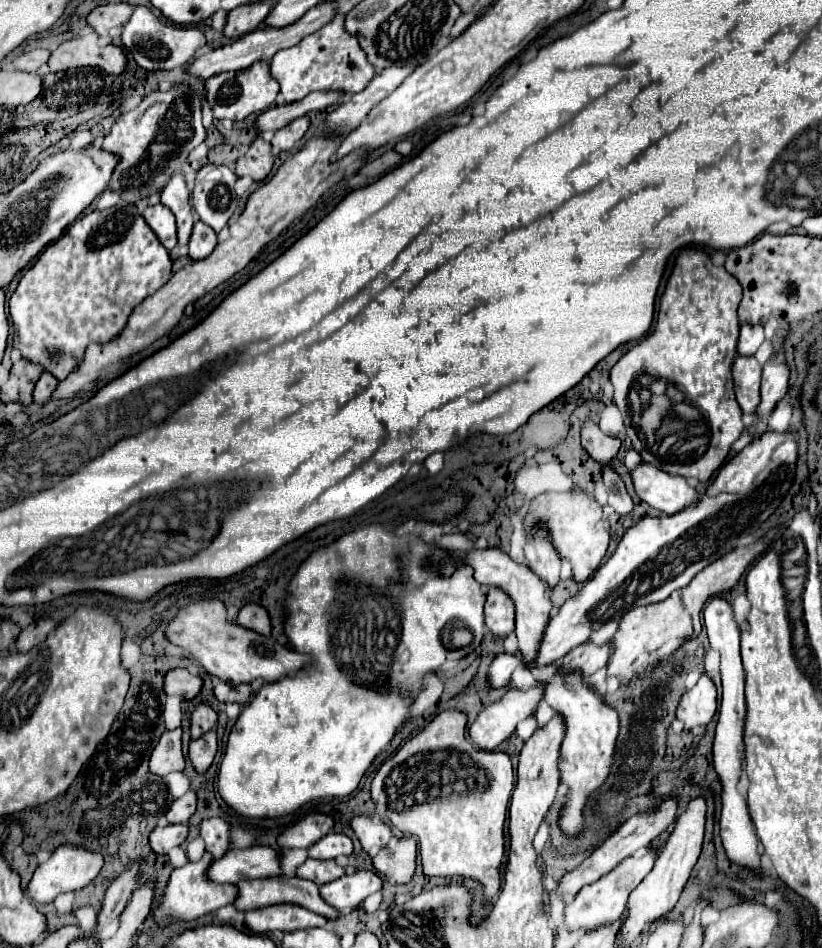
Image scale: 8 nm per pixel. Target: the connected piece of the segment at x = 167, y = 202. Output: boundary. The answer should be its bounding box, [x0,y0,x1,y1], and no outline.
[161,174,193,246]

